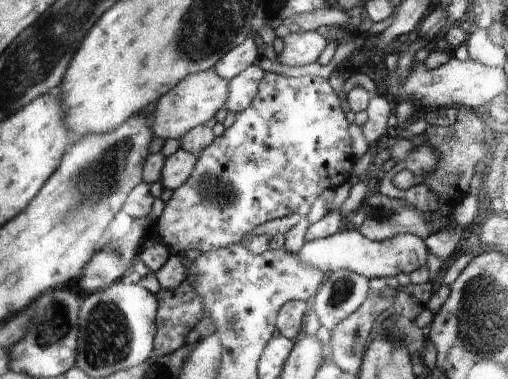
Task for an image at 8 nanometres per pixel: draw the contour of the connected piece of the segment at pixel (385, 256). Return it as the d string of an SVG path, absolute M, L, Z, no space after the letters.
M342 228L331 236L305 242L297 256L311 268L319 268L325 278L339 269L351 270L365 278L397 276L397 274L411 274L417 268L425 266L429 249L422 237L413 234L399 234L389 240L372 241L363 236L357 228Z

